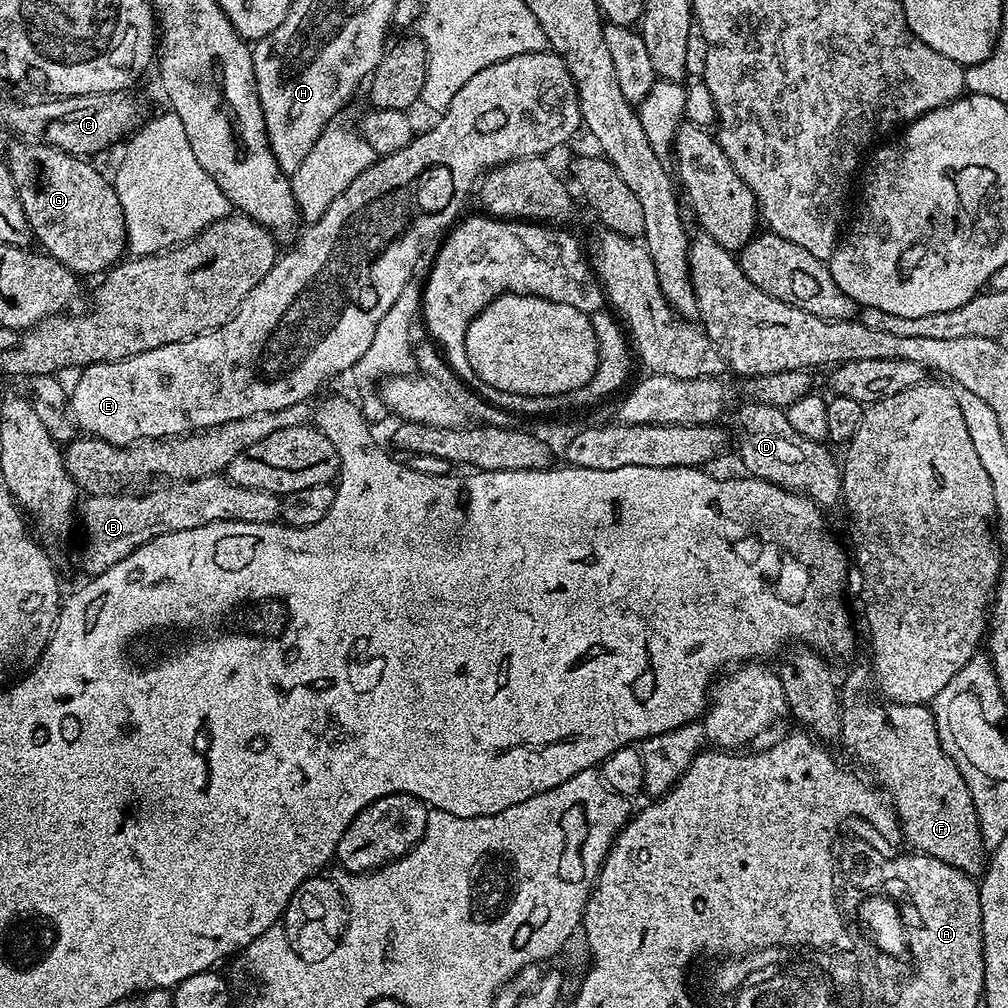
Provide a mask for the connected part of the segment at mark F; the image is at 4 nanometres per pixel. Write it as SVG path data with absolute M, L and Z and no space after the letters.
M860 676L850 677L845 684L843 681L840 717L844 729L840 732L840 740L858 759L865 760L872 767L877 780L875 783L881 789L888 788L886 796L896 813L896 819L900 821L899 835L902 840L904 836L909 849L938 858L946 862L946 866L954 866L954 870L962 870L967 876L983 877L990 856L984 850L978 814L958 766L954 766L938 742L938 730L931 707L926 704L875 704L864 697L863 688L864 680Z

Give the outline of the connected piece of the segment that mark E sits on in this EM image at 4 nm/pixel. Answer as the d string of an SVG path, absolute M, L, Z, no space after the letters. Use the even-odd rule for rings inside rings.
M550 50L535 52L534 54L518 54L514 58L506 58L502 62L498 62L494 66L486 66L486 70L478 70L478 74L474 74L474 78L470 78L470 82L466 82L466 86L462 86L462 90L458 90L458 94L454 94L450 106L445 112L439 113L437 120L440 121L429 132L424 132L421 136L419 133L404 149L377 158L365 172L358 174L358 178L354 178L354 182L350 182L350 186L346 186L346 190L342 190L342 194L338 194L338 198L334 198L334 202L330 202L326 214L322 214L322 218L318 218L318 222L308 224L305 227L304 236L298 237L296 245L285 256L283 253L277 259L276 265L270 270L270 274L266 274L266 278L262 278L262 282L258 282L258 286L254 286L254 290L250 290L250 294L246 294L240 309L222 326L218 326L212 332L198 334L189 340L170 342L166 346L146 350L142 354L134 354L121 360L104 360L101 364L87 365L77 375L81 376L77 378L76 385L70 388L70 416L75 421L77 429L89 437L105 440L111 444L135 444L138 440L167 440L173 436L186 436L193 432L203 432L205 428L234 422L238 418L246 418L250 414L282 410L282 406L294 406L294 402L311 401L313 399L311 396L327 380L332 380L335 376L342 375L343 372L351 373L355 369L358 358L362 358L362 354L366 354L370 341L374 338L374 330L378 330L378 322L382 322L384 309L388 308L388 304L390 304L390 296L388 296L390 246L398 246L398 230L406 230L406 232L400 234L400 246L402 248L400 248L400 256L396 252L394 262L413 262L416 259L416 254L420 251L421 244L424 244L424 241L428 242L428 238L432 236L433 232L436 232L436 229L448 230L457 223L464 199L471 192L473 195L478 181L485 173L493 168L499 168L501 164L509 164L511 160L521 160L527 156L547 157L550 150L568 141L576 130L580 130L582 126L580 103L577 100L577 90L573 86L573 80L570 78L569 71L566 70L565 63L562 62L560 56ZM374 180L394 180L394 198L390 198L390 202L388 202L392 206L390 214L386 214L386 210L382 210L382 208L386 208L386 194L382 194L382 188ZM350 202L354 206L366 206L366 202L368 202L372 208L374 206L376 206L376 210L380 208L380 214L384 214L386 218L376 218L380 214L356 214L356 224L350 224L352 220L350 218L346 220L346 214L344 214L346 206L350 206ZM370 224L372 224L372 230L376 228L376 236L366 234L366 232L370 232ZM342 238L350 238L348 242L354 242L356 238L374 238L376 240L374 250L372 250L374 264L370 266L370 262L366 262L366 274L360 276L354 270L350 272L350 270L344 270L344 268L338 266L340 254L342 254Z

